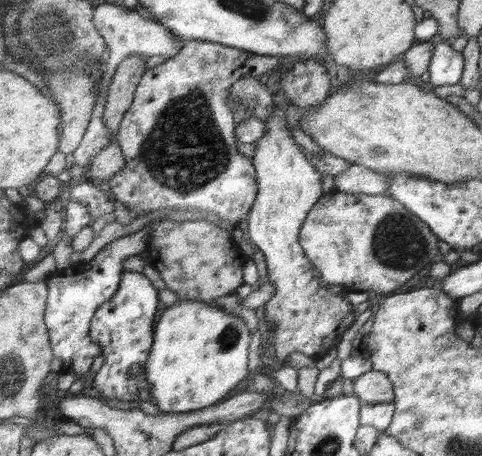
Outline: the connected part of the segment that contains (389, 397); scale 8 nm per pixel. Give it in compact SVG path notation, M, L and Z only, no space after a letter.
M374 369L353 379L353 393L361 399L363 406L392 402L394 398L391 380L386 373Z

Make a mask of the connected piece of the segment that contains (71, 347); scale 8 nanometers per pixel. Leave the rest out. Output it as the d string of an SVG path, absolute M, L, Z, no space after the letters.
M149 223L142 229L137 230L129 235L124 235L108 243L98 254L91 260L72 263L72 266L53 274L45 279L48 285L48 306L45 308L45 323L49 327L50 344L54 351L54 356L62 358L64 365L60 372L75 372L77 377L88 372L93 359L102 354L101 345L90 338L90 323L98 307L106 304L120 288L123 258L128 256L139 255L146 250L150 240Z

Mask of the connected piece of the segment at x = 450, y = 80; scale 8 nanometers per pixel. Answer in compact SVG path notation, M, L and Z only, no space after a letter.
M438 39L435 42L432 62L428 66L429 86L458 84L465 72L465 56L460 51L452 50L448 41Z

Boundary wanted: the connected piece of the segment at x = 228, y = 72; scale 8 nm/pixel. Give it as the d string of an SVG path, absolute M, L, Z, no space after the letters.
M192 40L185 44L179 55L166 60L163 64L151 70L146 70L137 84L133 101L128 107L118 128L116 140L121 146L126 164L120 169L119 173L114 174L111 179L106 180L110 185L110 192L113 194L112 199L120 200L129 210L134 210L134 212L138 212L138 214L148 214L153 210L158 210L158 208L180 208L182 210L181 212L193 210L213 212L224 220L230 220L230 222L235 225L244 220L253 206L260 185L258 185L256 168L253 164L252 157L244 156L237 151L237 123L234 121L233 112L225 103L226 97L230 95L231 87L238 79L241 79L243 76L256 76L259 78L267 73L271 75L274 71L278 70L281 60L282 59L278 55L258 55L254 52L242 50L242 48L234 48L230 45L220 44L218 42Z

